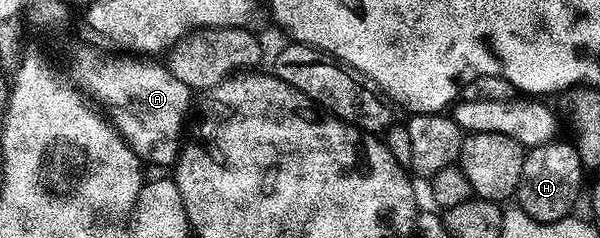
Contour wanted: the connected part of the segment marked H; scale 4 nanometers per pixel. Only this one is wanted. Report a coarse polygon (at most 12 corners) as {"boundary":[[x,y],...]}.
{"boundary":[[554,139],[525,154],[515,201],[536,221],[574,212],[583,166]]}

